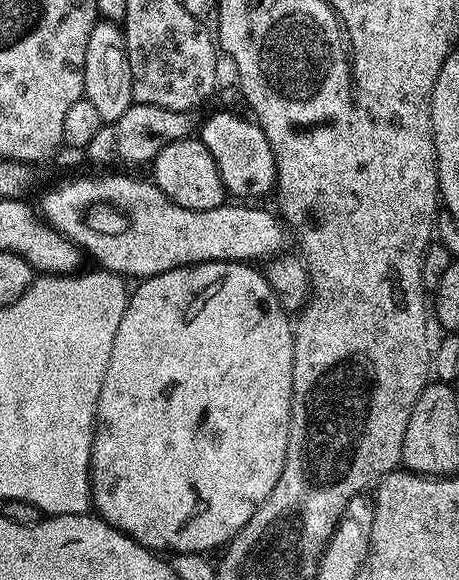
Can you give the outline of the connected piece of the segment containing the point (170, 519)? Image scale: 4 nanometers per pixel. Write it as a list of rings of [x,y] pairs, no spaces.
[[[211,260],[205,264],[191,264],[174,270],[166,270],[157,276],[149,276],[141,279],[137,288],[131,289],[128,305],[122,314],[122,322],[118,322],[118,334],[114,334],[114,350],[110,350],[110,366],[106,366],[106,378],[102,378],[102,390],[98,394],[98,406],[96,407],[96,431],[92,438],[92,467],[90,479],[92,482],[92,503],[95,515],[105,520],[110,526],[114,526],[119,532],[125,532],[131,540],[136,540],[143,548],[150,548],[157,554],[177,554],[183,552],[198,552],[212,554],[212,551],[223,549],[228,541],[233,540],[250,522],[252,515],[266,502],[270,490],[278,482],[282,474],[282,466],[286,462],[286,450],[288,449],[288,431],[290,430],[290,418],[292,417],[292,375],[294,374],[294,324],[283,304],[276,297],[276,292],[270,286],[270,282],[264,277],[259,267],[248,262],[237,262],[235,260]]]

